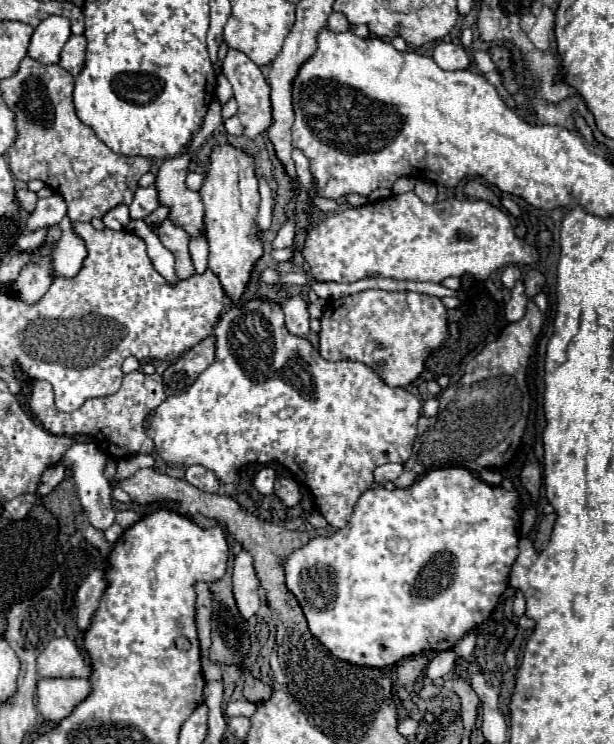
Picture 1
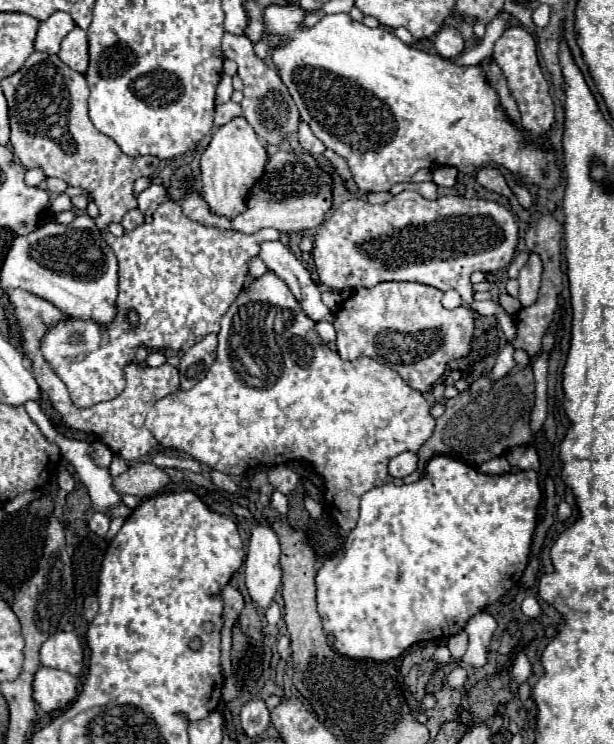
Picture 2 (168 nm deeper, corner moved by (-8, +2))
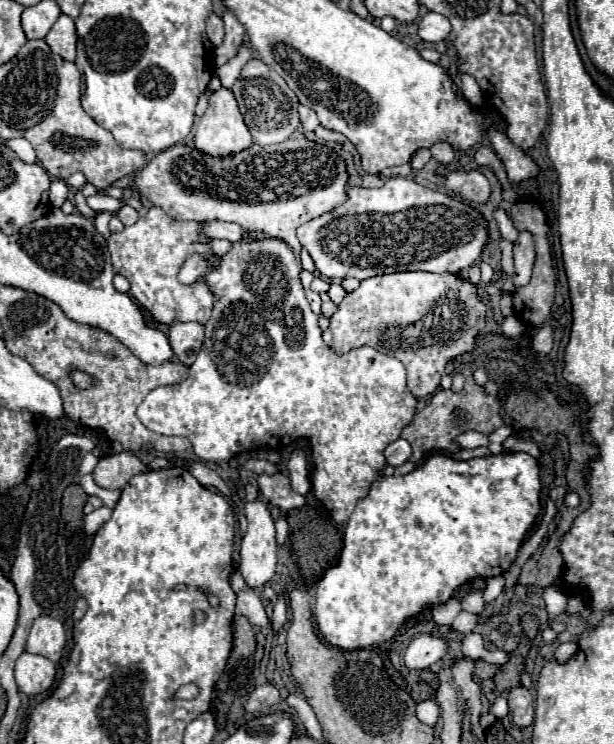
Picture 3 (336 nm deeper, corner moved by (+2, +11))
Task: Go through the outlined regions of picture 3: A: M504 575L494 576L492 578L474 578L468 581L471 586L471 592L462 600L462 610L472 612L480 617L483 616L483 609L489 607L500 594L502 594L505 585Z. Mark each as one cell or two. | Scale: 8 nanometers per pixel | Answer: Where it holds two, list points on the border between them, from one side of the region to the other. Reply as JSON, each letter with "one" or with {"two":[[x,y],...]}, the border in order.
{"A":{"two":[[486,579],[483,589],[483,603],[486,606]]}}

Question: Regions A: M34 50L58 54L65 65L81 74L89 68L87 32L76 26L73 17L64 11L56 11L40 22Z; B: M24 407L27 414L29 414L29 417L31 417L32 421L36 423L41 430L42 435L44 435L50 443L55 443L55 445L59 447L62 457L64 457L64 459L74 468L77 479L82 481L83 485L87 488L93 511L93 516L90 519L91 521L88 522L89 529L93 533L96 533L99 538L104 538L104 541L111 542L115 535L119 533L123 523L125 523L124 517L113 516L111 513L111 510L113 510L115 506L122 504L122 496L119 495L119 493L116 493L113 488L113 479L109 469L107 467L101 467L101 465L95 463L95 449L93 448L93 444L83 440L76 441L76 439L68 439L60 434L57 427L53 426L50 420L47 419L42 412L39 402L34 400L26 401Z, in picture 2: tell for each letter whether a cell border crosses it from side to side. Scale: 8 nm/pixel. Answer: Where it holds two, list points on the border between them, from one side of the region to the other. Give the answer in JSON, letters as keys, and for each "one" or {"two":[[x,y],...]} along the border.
{"A":{"two":[[76,26],[62,39],[58,53]]},"B":{"two":[[93,512],[102,512],[108,517],[109,525],[104,537]]}}

